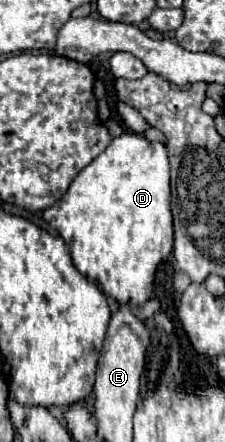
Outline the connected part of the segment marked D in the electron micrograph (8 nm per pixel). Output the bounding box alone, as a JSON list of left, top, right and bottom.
[43,132,173,306]

